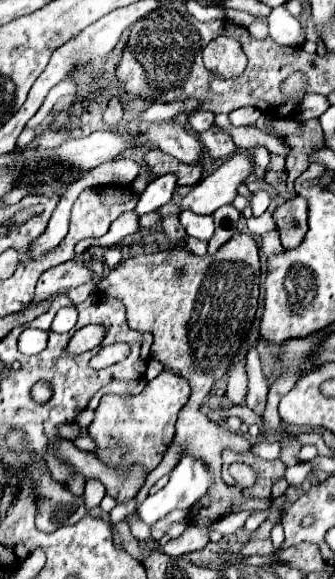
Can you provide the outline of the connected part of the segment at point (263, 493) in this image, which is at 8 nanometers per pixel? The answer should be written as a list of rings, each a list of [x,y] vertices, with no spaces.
[[[225,450],[223,452],[223,480],[229,486],[233,486],[233,478],[229,476],[229,466],[233,462],[245,462],[253,470],[257,470],[257,484],[247,490],[247,494],[257,496],[257,498],[271,496],[273,484],[285,476],[285,464],[281,460],[263,460],[263,458],[255,456],[251,450],[245,454],[235,454],[231,450]]]

